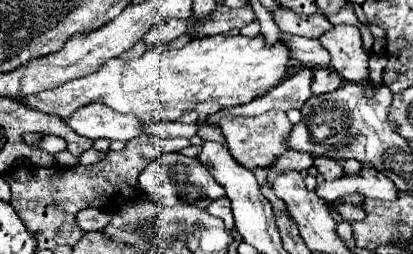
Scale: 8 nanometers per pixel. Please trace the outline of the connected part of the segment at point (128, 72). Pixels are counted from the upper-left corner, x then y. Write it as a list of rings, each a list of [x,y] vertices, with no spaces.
[[[214,35],[192,39],[182,49],[164,51],[160,47],[150,47],[142,57],[128,61],[114,57],[92,75],[16,101],[62,119],[70,119],[74,111],[90,103],[104,103],[118,113],[130,113],[138,117],[140,123],[178,121],[186,111],[196,111],[206,119],[224,107],[248,103],[276,87],[286,75],[288,61],[290,55],[282,41],[266,47],[262,35],[254,39],[244,35]]]

